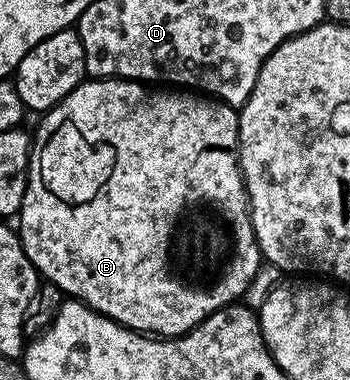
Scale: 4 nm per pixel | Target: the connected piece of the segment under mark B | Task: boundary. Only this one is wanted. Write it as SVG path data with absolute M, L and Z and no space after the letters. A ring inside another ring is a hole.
M90 78L88 81L81 82L71 93L67 93L67 97L63 97L52 109L40 116L41 124L37 127L37 135L35 131L31 139L29 174L25 184L25 196L21 202L21 210L19 212L19 220L21 219L21 227L19 226L21 244L27 253L27 257L33 262L33 266L36 267L38 276L42 280L54 283L66 296L81 300L82 303L86 303L93 311L98 311L99 314L107 316L108 319L114 319L121 326L130 327L132 331L148 333L153 337L176 337L183 335L187 331L192 331L194 327L198 327L209 315L213 315L223 307L236 304L244 296L246 289L251 285L255 273L261 268L263 262L261 250L255 237L255 229L251 225L251 217L249 216L249 198L245 192L245 178L241 176L241 161L237 158L237 117L238 112L234 108L230 107L227 103L221 102L216 97L206 97L204 94L194 93L189 89L158 89L156 86L146 86L146 84L140 81L131 79Z

